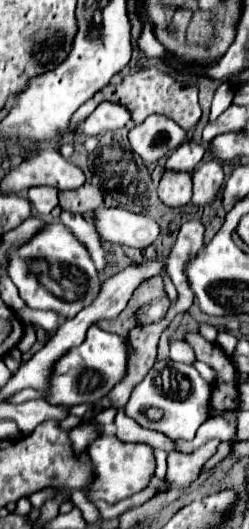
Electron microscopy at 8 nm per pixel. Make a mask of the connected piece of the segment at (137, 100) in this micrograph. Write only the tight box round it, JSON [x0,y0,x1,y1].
[70,67,200,131]

